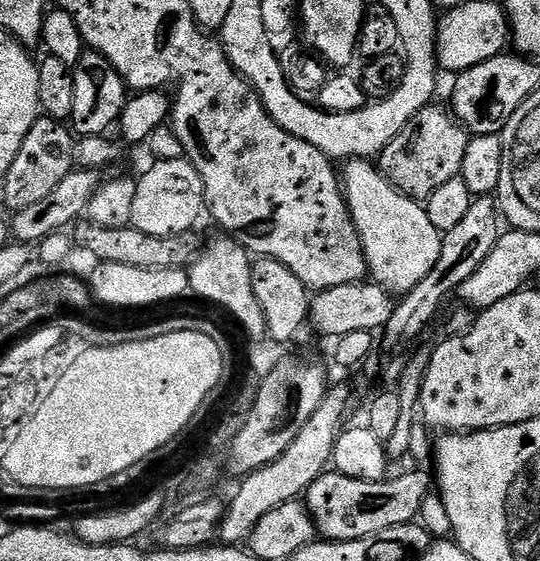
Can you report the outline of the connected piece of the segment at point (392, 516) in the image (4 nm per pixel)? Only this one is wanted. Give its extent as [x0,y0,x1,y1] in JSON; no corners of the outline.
[304,469,432,543]

